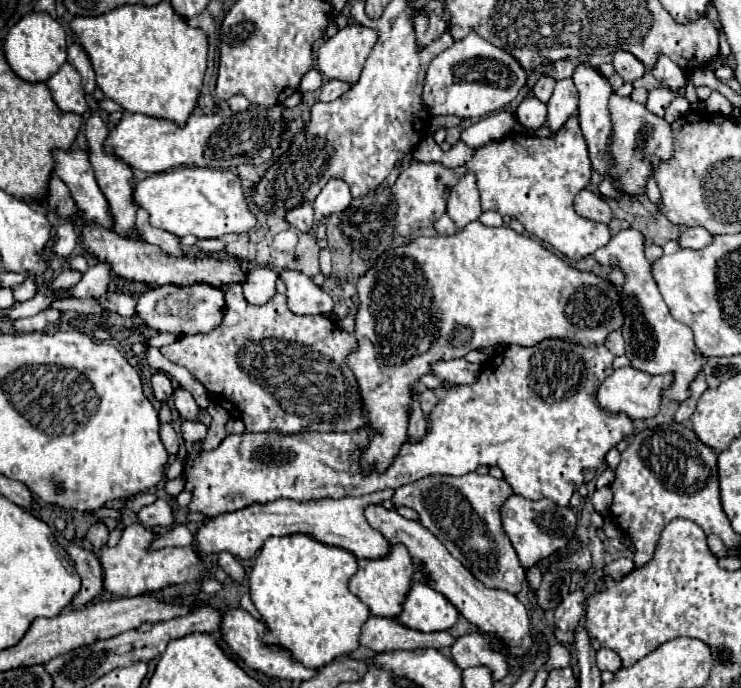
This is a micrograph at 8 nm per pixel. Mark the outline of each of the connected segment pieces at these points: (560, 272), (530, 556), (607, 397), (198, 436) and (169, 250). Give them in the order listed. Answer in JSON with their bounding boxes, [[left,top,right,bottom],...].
[[346,220,622,476],[502,494,578,568],[598,366,672,418],[182,421,207,442],[82,208,248,288]]

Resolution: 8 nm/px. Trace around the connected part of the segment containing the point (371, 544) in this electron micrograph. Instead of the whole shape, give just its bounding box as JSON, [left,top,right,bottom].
[194,488,394,560]

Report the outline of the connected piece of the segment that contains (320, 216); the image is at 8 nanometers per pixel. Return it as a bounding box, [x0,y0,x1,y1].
[314,178,352,222]

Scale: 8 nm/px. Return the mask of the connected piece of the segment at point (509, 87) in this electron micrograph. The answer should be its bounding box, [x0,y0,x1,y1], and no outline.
[424,32,526,118]

